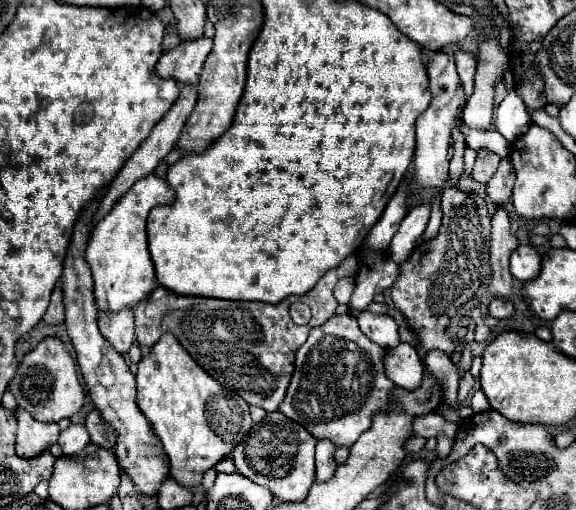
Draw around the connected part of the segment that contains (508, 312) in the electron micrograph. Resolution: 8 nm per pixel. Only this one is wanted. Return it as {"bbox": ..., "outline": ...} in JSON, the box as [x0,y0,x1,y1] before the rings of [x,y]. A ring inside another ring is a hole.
{"bbox":[488,298,514,320],"outline":[[[494,298],[490,302],[490,306],[488,306],[488,312],[490,312],[490,316],[494,316],[498,320],[510,318],[514,314],[514,304],[510,300],[506,300],[506,298]]]}

